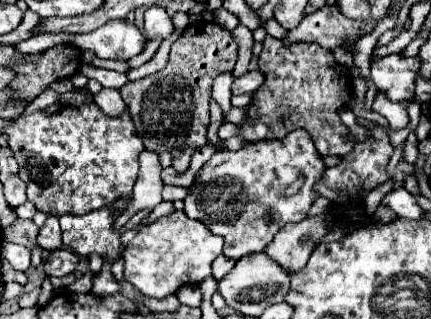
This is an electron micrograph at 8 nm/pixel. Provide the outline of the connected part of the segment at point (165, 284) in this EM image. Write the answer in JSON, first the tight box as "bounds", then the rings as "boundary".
{"bounds":[125,211,223,297],"boundary":[[[183,211],[159,217],[145,225],[125,247],[125,279],[147,297],[167,297],[183,285],[199,285],[211,275],[211,263],[223,253],[223,237],[207,231],[207,225],[189,219]]]}

